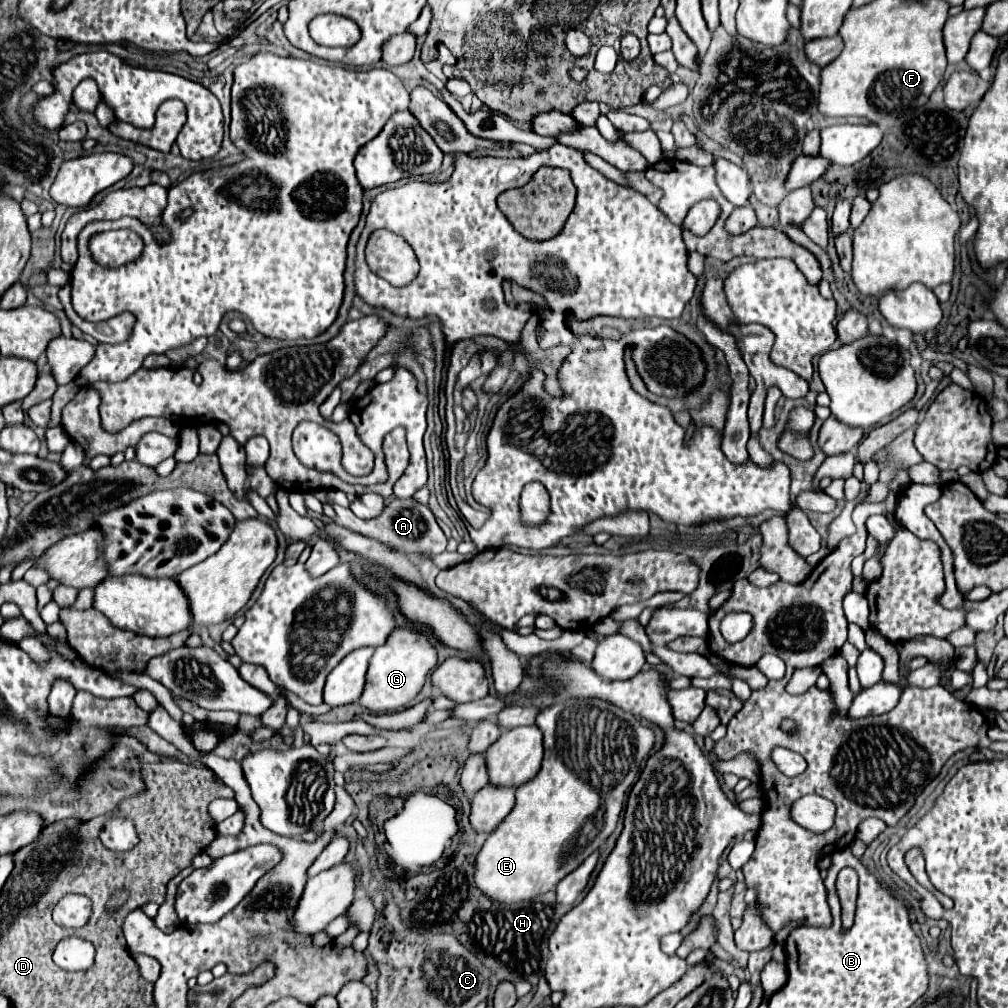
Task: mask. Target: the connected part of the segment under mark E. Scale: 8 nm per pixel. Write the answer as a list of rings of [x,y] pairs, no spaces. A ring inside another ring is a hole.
[[[566,699],[566,701],[560,701],[556,705],[552,705],[550,709],[542,709],[538,719],[536,719],[536,725],[542,729],[544,733],[544,761],[542,761],[542,769],[538,771],[538,775],[530,781],[530,783],[524,783],[522,787],[516,789],[516,805],[514,809],[506,815],[506,819],[488,835],[482,851],[478,853],[478,859],[476,859],[476,885],[482,893],[486,893],[492,901],[498,901],[498,903],[512,903],[512,901],[526,901],[526,899],[532,899],[536,895],[542,895],[550,889],[554,889],[568,873],[572,873],[590,853],[594,853],[608,837],[610,833],[616,829],[616,823],[618,823],[618,817],[622,813],[622,807],[624,807],[624,801],[632,789],[632,785],[636,783],[636,779],[640,777],[642,773],[642,767],[646,765],[648,757],[652,755],[652,747],[654,747],[654,741],[656,741],[656,735],[650,727],[644,727],[640,725],[638,719],[634,719],[630,713],[624,713],[620,711],[618,707],[602,701],[602,699]],[[596,785],[604,785],[604,797],[602,793],[596,789]]]

